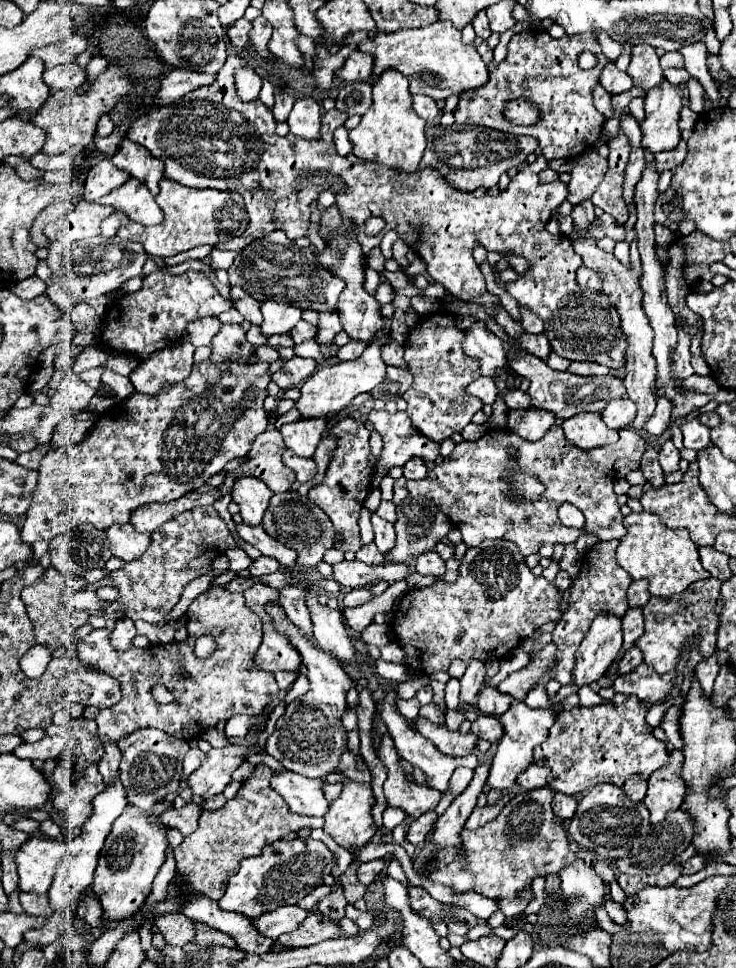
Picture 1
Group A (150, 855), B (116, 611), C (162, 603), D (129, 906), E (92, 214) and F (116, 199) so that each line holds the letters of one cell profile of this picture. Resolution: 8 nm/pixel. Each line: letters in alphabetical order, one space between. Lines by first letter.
A D
B C
E
F

